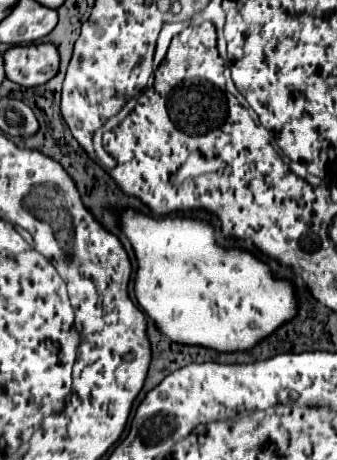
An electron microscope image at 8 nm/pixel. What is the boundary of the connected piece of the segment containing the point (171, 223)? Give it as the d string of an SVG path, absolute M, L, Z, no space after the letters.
M123 210L121 228L133 244L139 272L135 276L135 296L143 312L173 342L199 344L219 352L249 350L281 324L297 314L295 290L289 282L273 280L267 264L243 250L227 250L215 242L209 222L193 218L155 218L133 210Z

